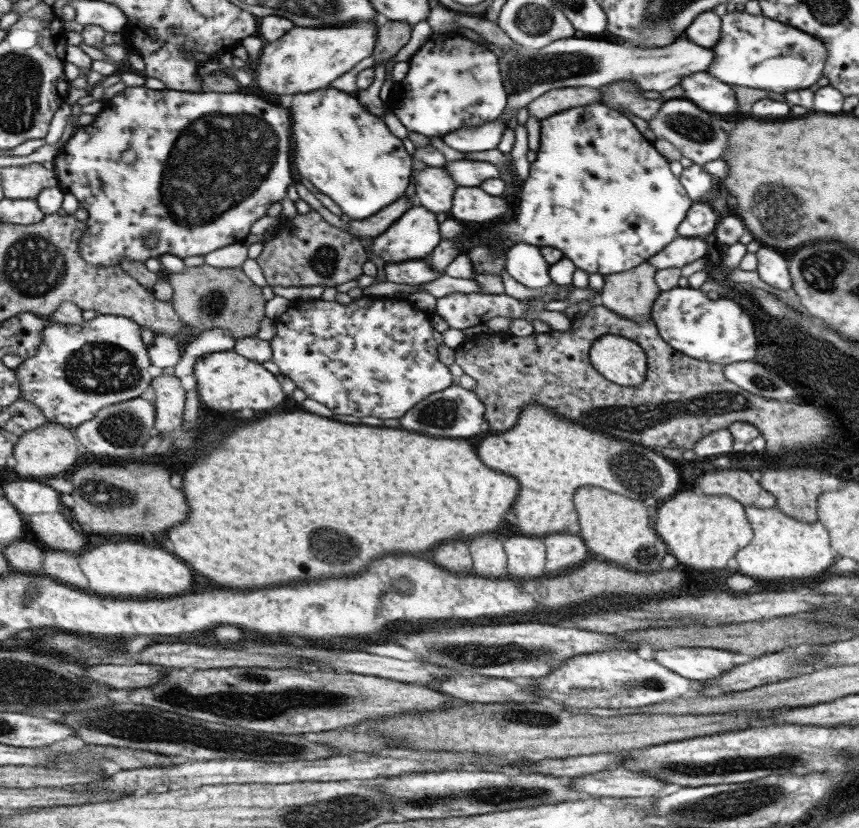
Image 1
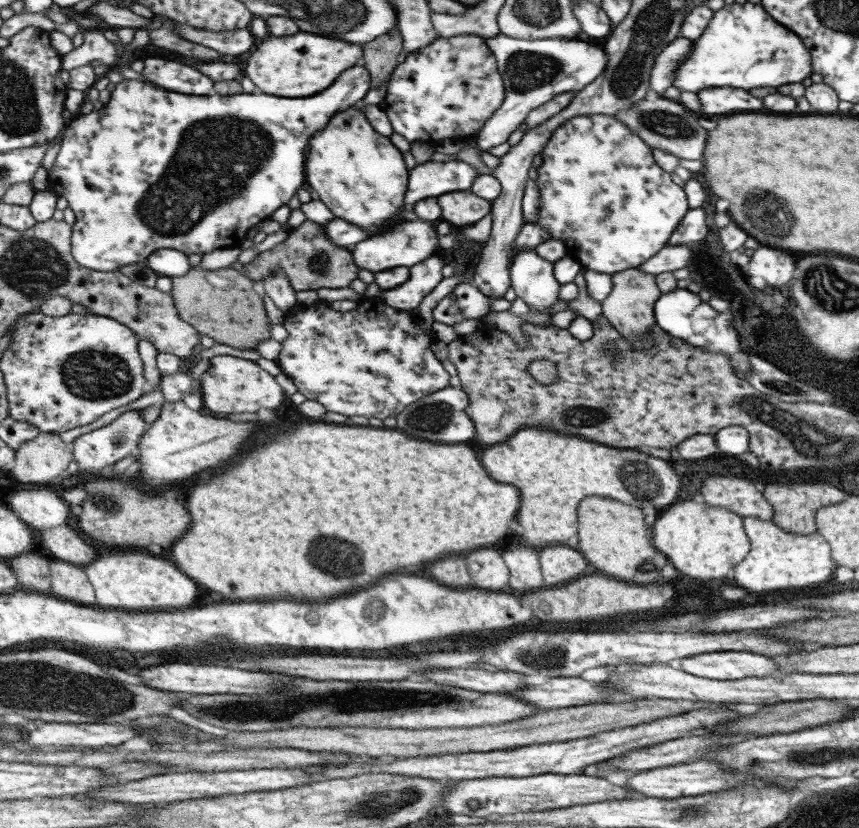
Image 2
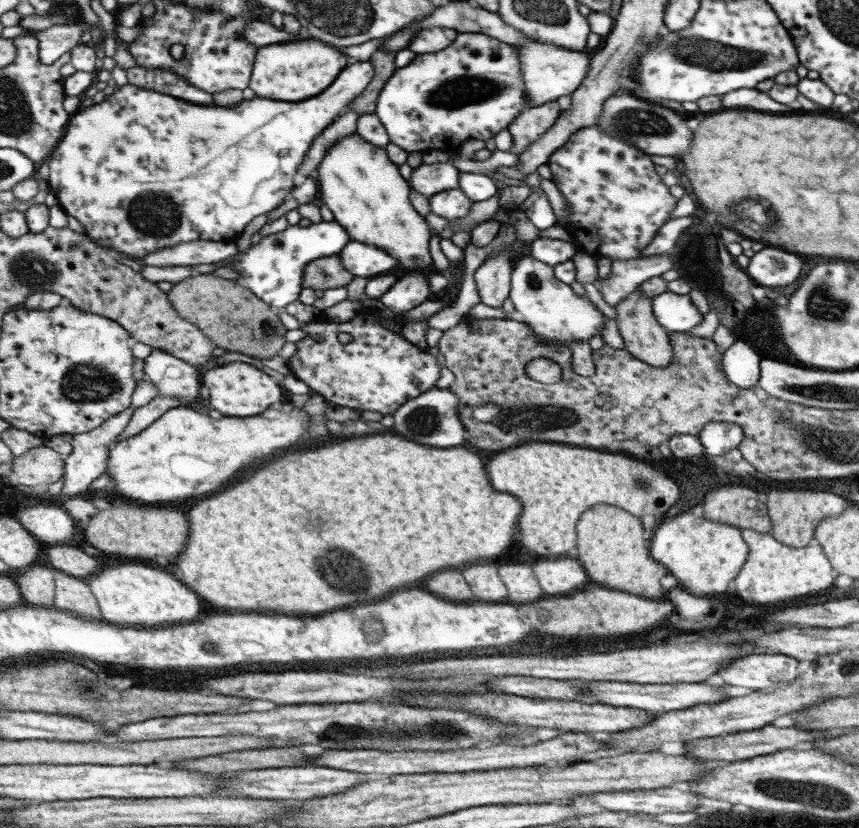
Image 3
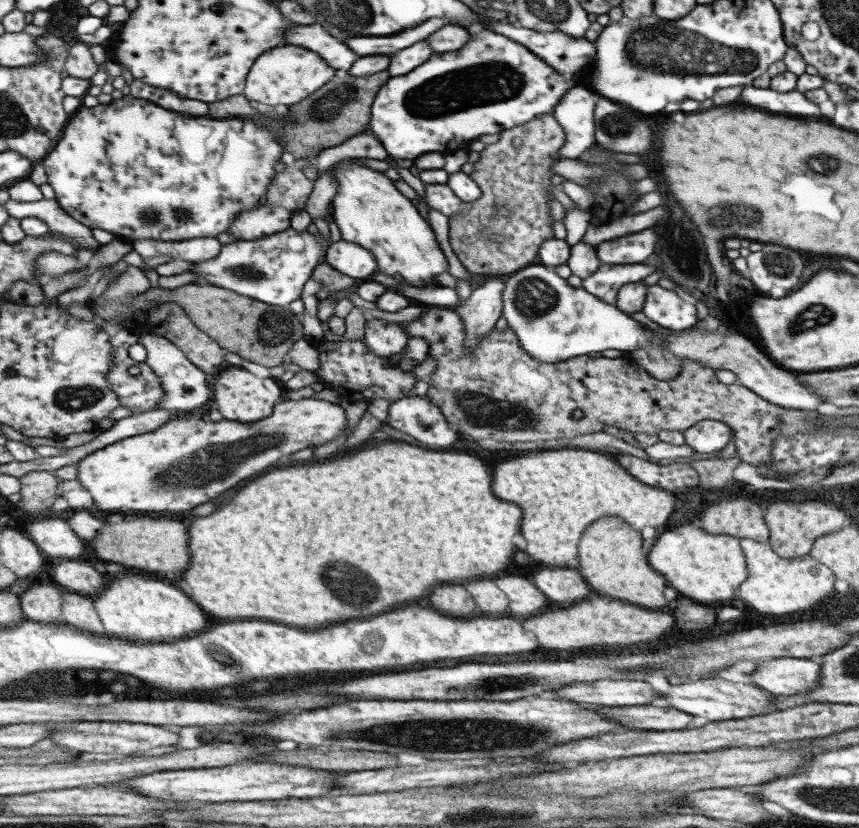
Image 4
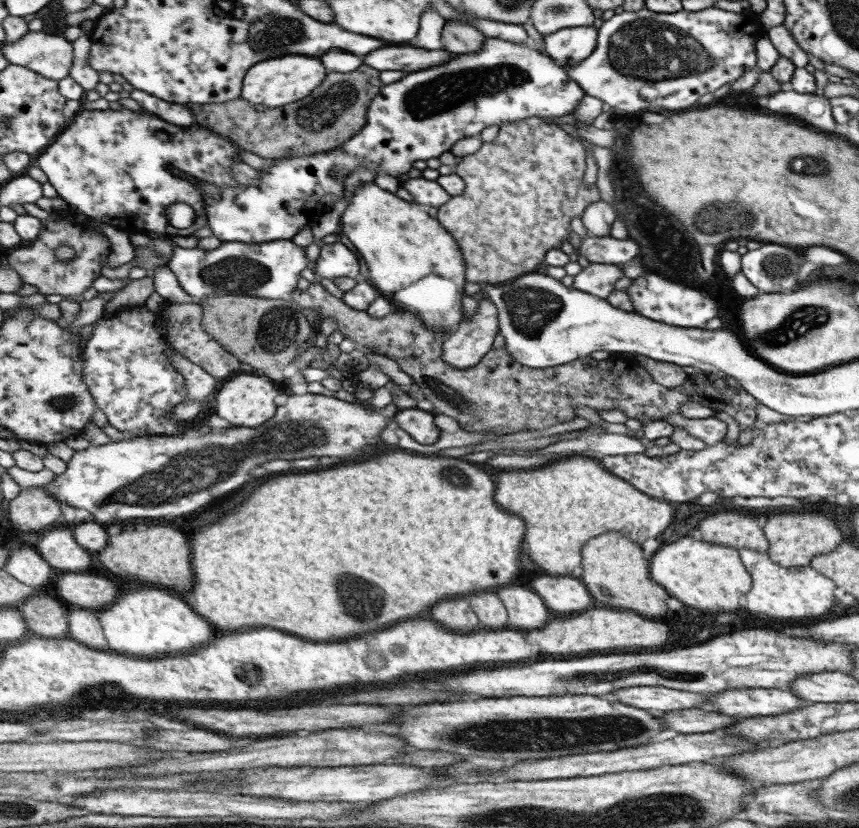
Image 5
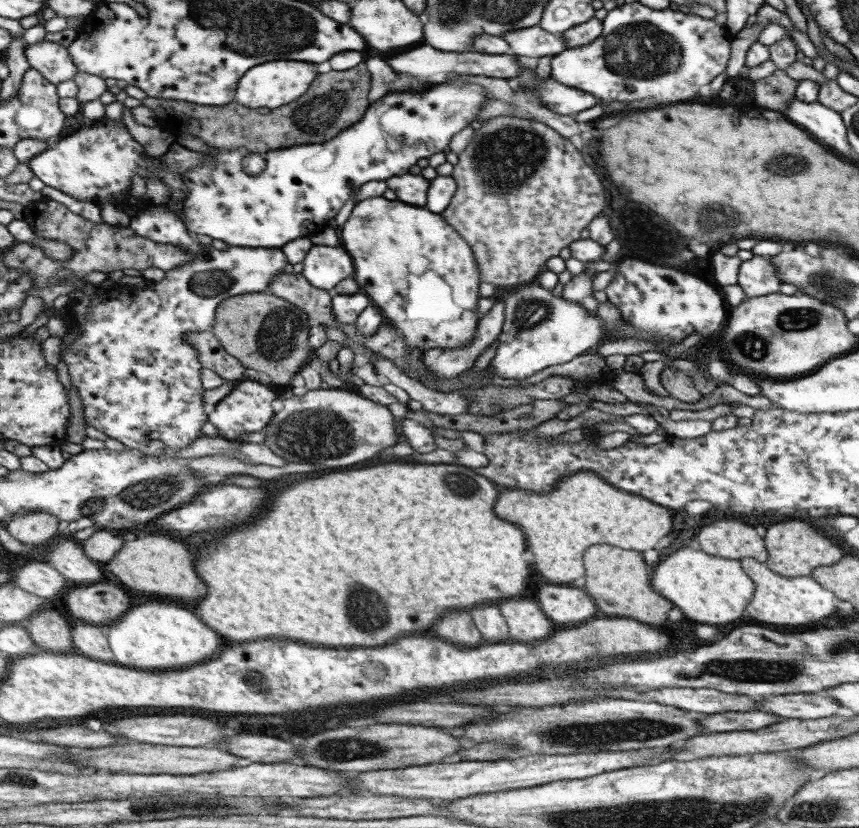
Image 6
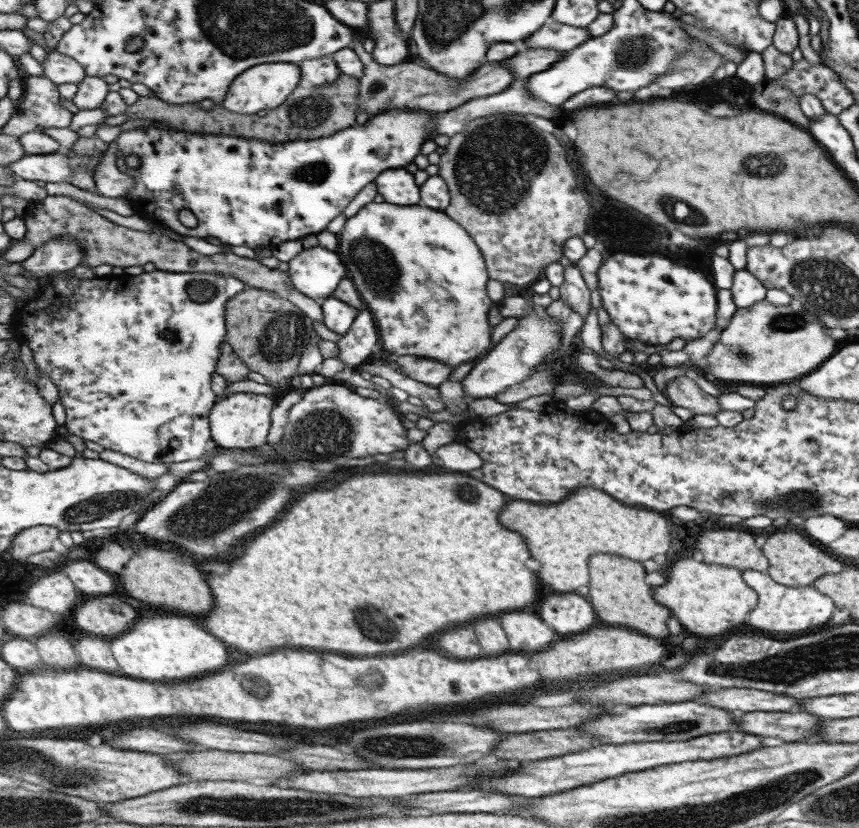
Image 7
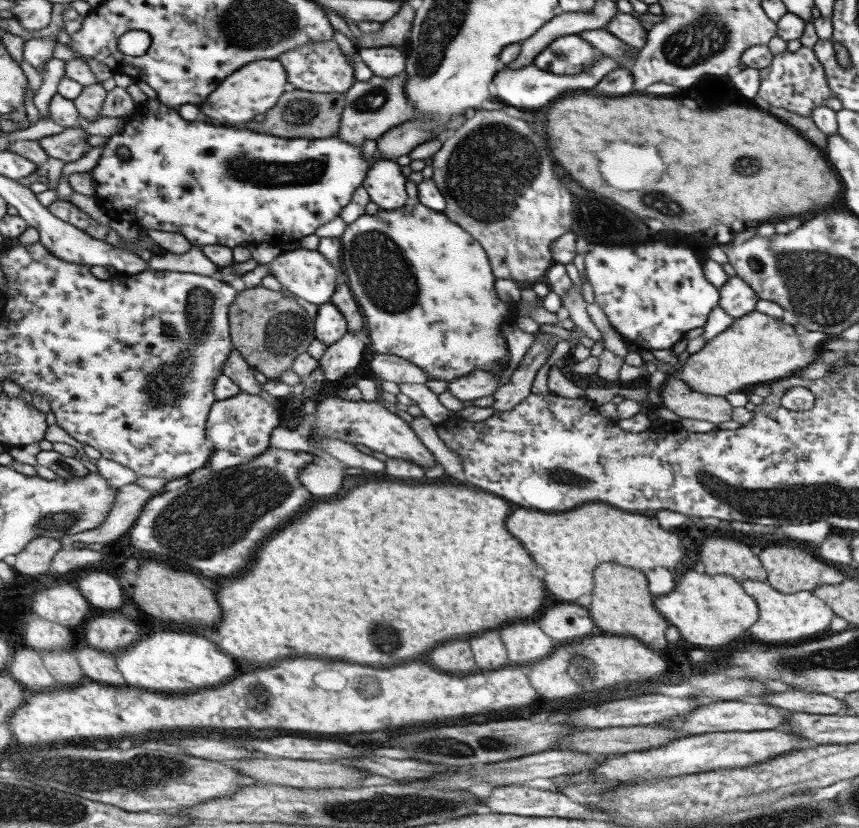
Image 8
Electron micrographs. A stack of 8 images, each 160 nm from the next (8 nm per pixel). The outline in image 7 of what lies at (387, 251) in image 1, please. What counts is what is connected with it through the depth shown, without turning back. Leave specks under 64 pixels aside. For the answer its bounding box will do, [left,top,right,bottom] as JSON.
[287,244,347,302]

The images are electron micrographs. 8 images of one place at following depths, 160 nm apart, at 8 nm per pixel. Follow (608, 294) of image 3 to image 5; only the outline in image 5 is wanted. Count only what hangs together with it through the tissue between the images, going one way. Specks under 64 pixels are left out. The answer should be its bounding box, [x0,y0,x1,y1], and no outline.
[571,263,623,299]

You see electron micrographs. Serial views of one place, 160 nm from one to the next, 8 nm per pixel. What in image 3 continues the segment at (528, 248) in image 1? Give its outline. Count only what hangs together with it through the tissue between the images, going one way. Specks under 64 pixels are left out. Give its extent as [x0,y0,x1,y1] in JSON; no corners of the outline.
[508,255,605,346]

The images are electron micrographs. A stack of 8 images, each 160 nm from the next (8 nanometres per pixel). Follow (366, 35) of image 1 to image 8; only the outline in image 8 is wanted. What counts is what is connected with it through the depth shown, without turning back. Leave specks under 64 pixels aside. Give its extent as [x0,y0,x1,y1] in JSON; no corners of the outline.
[198,59,289,124]

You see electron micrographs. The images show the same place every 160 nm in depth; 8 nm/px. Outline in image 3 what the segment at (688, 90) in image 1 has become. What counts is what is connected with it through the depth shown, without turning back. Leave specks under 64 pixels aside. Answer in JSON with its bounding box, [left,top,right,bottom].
[721,90,789,112]

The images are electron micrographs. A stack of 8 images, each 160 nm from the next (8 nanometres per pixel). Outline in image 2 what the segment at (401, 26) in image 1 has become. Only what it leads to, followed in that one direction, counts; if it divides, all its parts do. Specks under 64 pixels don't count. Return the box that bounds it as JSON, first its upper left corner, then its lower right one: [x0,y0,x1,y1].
[360,28,402,87]

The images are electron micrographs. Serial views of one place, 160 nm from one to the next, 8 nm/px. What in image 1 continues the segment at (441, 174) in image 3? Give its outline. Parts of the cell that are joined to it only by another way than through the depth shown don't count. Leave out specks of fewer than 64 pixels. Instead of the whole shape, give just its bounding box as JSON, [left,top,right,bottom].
[349,159,499,240]

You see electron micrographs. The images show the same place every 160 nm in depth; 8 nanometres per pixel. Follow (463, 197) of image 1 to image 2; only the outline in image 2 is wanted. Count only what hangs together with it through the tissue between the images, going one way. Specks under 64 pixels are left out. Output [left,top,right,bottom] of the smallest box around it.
[437,191,490,227]

